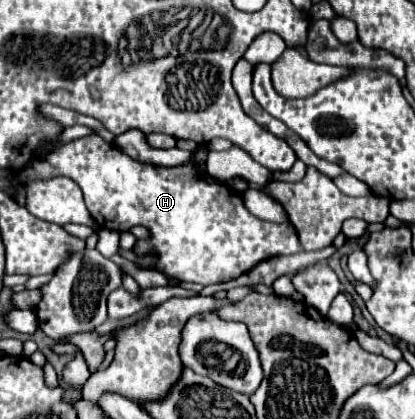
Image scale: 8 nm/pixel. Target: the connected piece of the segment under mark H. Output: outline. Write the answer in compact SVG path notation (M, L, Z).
M87 135L51 153L37 153L37 157L19 171L19 179L35 181L61 175L73 179L81 187L85 205L99 227L115 231L129 231L133 225L147 227L151 239L137 240L134 253L157 257L153 269L177 281L201 285L225 283L251 271L265 259L301 253L303 247L289 221L263 221L249 213L243 195L235 189L205 179L203 165L207 163L207 155L209 149L203 147L193 151L193 163L159 167L139 163L99 135Z

